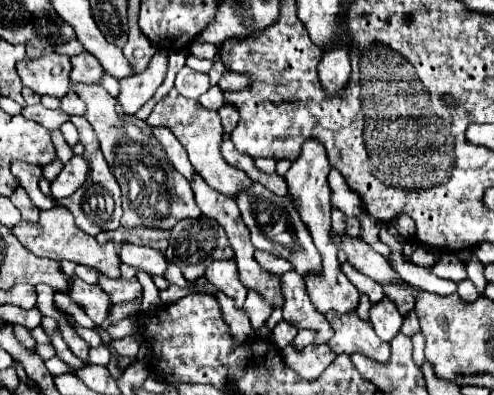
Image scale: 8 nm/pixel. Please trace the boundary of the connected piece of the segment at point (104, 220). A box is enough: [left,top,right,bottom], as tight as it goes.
[59,115,121,235]

